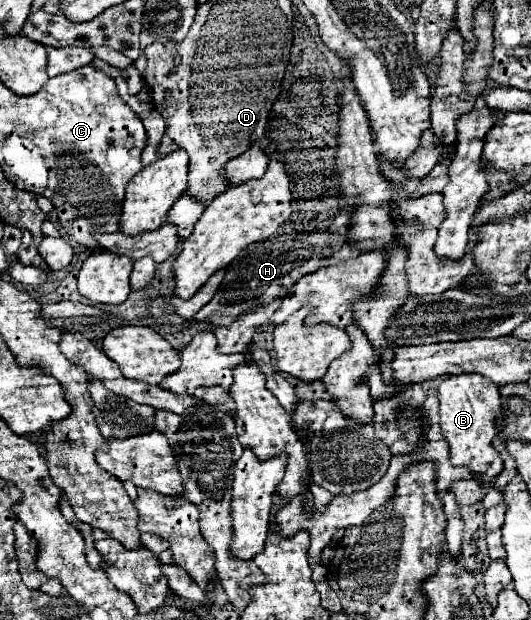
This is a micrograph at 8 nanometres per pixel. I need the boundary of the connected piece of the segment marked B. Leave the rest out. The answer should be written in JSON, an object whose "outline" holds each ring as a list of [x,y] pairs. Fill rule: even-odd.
{"outline":[[[453,375],[439,383],[439,403],[441,435],[449,443],[451,463],[469,467],[471,475],[477,477],[481,485],[493,483],[503,471],[503,459],[493,447],[493,439],[503,427],[503,399],[497,385],[481,375]]]}

